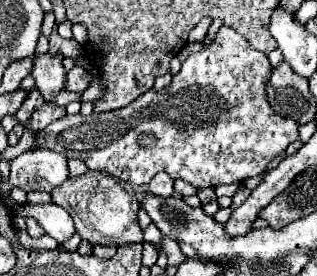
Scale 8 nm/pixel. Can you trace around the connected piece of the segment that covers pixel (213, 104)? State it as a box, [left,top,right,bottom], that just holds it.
[35,26,299,188]

